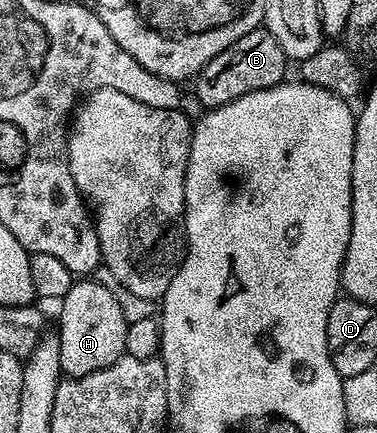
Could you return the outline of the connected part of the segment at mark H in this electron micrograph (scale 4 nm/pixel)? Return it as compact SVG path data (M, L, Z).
M96 279L74 280L71 291L60 298L61 330L59 336L59 355L61 372L65 377L91 375L111 363L115 363L125 353L125 340L129 322L123 315L115 295L107 291Z

